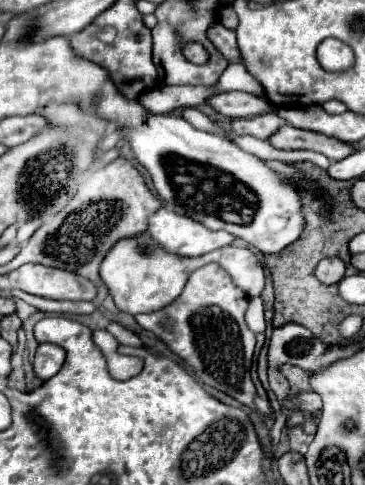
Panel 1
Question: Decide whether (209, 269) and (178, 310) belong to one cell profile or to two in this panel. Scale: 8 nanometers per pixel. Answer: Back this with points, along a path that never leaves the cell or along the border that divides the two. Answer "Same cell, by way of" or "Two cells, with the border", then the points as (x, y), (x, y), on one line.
Same cell, by way of (202, 296)

